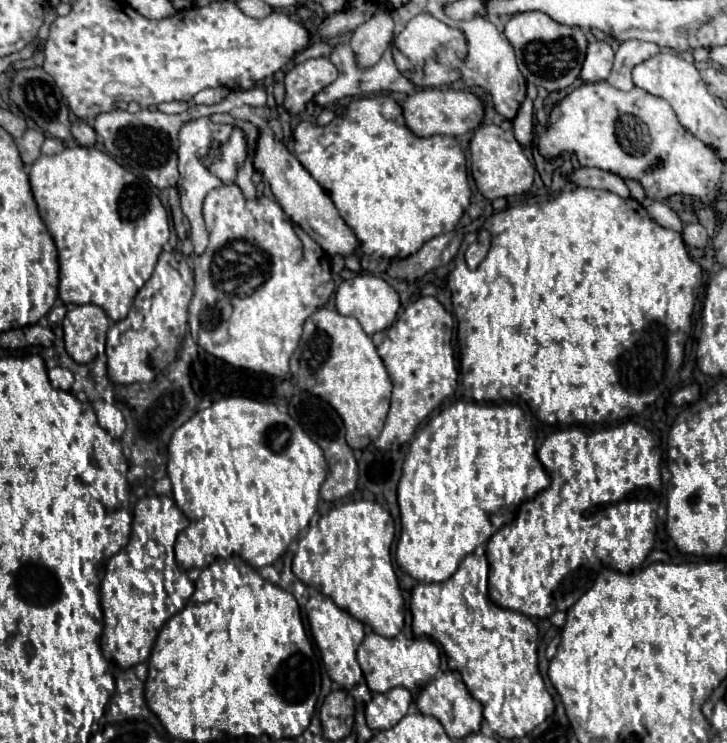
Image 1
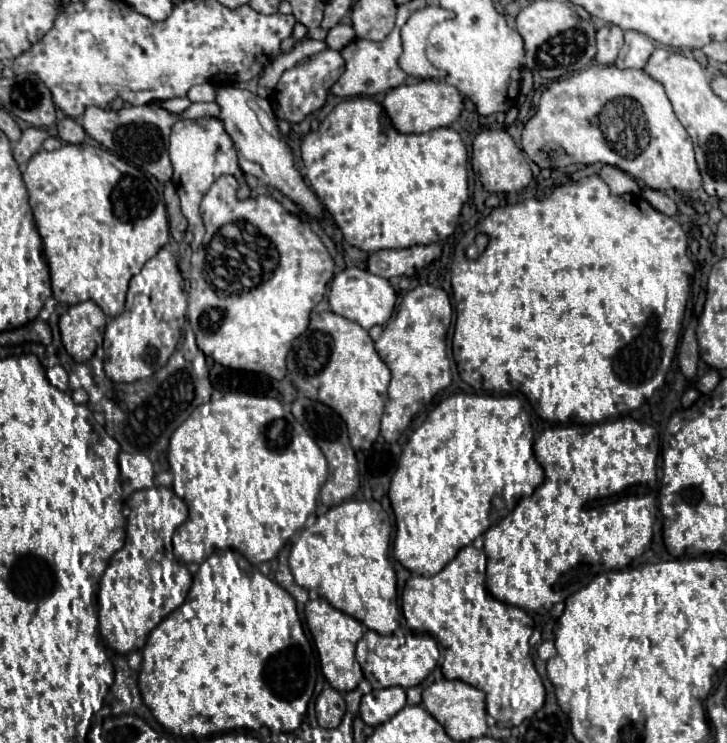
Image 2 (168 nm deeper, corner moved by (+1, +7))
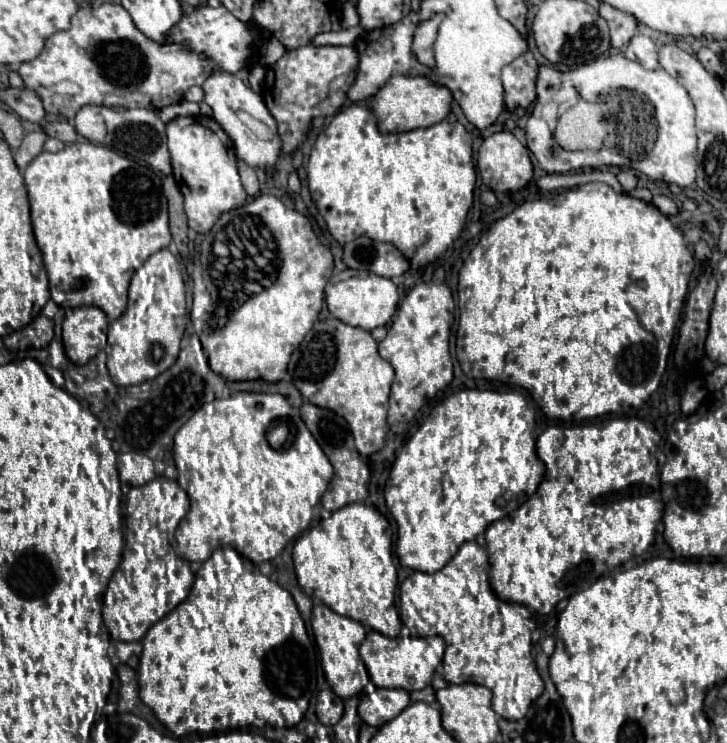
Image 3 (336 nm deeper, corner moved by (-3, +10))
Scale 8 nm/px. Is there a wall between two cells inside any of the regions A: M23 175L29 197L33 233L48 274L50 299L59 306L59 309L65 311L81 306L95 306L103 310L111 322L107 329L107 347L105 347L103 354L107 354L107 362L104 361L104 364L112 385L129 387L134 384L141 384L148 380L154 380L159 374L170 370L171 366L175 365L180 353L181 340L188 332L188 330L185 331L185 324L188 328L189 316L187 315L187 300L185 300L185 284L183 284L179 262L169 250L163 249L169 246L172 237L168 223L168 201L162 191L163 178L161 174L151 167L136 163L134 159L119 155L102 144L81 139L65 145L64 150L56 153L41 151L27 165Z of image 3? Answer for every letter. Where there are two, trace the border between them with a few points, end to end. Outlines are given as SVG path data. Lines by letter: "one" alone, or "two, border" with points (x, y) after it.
A: two, border (163, 249), (155, 251), (132, 274), (127, 291), (127, 304), (120, 316), (111, 322)

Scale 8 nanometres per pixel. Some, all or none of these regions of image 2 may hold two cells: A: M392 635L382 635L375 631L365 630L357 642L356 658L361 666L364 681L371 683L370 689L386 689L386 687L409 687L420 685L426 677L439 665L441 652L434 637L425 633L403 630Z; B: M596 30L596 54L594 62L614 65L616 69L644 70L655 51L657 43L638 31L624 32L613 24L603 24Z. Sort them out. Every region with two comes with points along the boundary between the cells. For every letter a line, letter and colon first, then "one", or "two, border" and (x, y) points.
A: one
B: two, border (624, 32), (623, 42), (614, 60), (614, 64)

